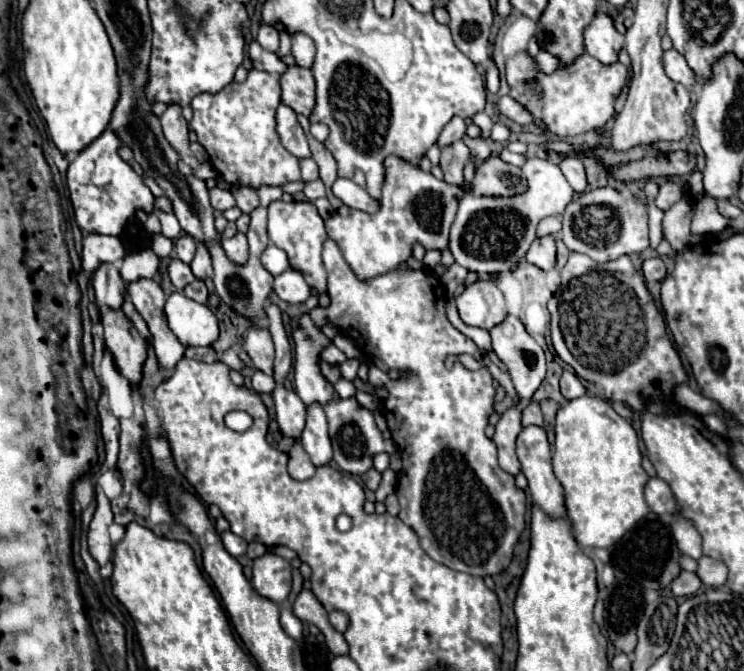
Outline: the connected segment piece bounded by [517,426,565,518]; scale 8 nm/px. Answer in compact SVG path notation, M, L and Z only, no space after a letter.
M525 426L521 430L521 434L517 436L517 458L521 462L521 472L527 476L529 492L531 492L533 502L553 518L565 516L563 488L561 488L559 480L553 474L553 468L551 468L551 446L547 442L547 432L541 426Z

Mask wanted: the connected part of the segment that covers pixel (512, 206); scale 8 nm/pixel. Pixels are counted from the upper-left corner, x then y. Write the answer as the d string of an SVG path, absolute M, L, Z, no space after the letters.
M529 158L523 167L527 190L515 196L475 196L467 192L459 202L455 224L451 226L449 250L459 266L475 272L507 272L517 266L531 242L535 240L537 224L547 216L561 216L573 198L573 188L551 160Z

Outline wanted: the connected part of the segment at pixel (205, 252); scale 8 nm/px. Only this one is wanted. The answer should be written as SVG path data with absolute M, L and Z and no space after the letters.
M199 242L197 244L197 252L195 258L191 262L191 270L199 280L211 278L213 276L213 262L211 262L211 246L207 242Z

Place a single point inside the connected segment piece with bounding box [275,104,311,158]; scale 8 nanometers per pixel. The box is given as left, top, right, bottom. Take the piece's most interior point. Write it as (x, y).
(291, 135)

